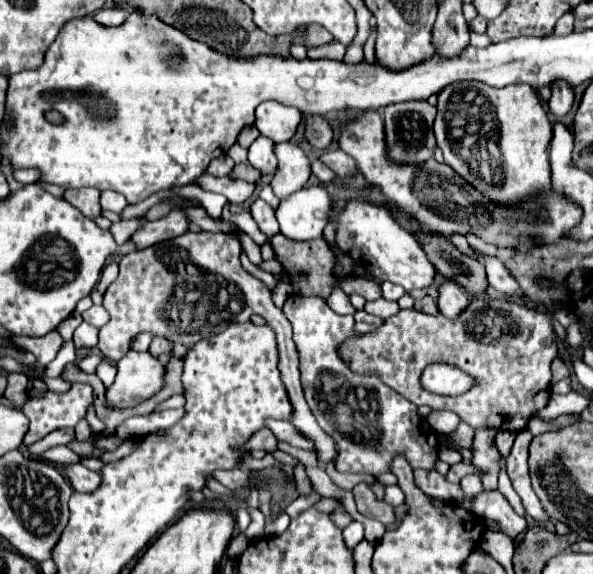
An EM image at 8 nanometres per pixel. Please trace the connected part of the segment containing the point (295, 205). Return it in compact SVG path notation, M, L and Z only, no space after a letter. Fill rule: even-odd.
M323 185L303 187L301 191L295 191L293 195L289 195L289 199L283 199L277 209L281 233L293 241L323 237L331 207L333 199Z

